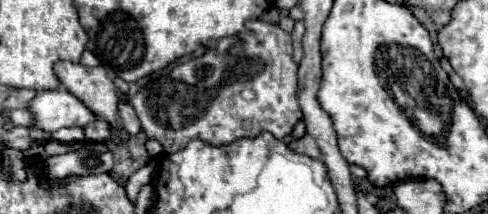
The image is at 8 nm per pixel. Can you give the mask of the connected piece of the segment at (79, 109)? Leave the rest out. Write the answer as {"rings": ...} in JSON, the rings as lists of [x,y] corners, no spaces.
{"rings":[[[67,90],[37,92],[29,104],[29,112],[35,118],[35,128],[45,132],[55,132],[65,126],[85,126],[97,118]]]}

